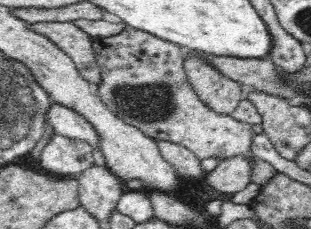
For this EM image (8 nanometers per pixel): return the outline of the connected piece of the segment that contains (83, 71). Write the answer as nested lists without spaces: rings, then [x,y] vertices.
[[[40,22],[28,25],[32,31],[51,39],[78,68],[79,74],[93,85],[102,83],[101,69],[98,65],[94,37],[82,31],[73,22]]]

